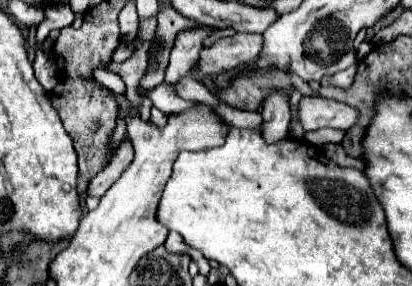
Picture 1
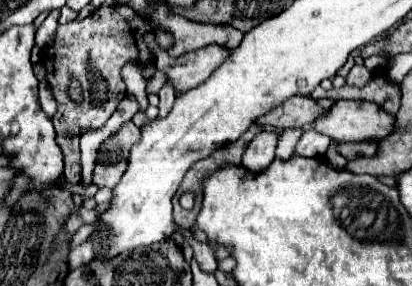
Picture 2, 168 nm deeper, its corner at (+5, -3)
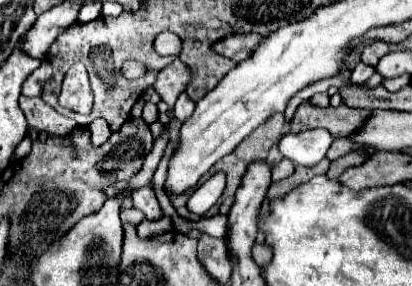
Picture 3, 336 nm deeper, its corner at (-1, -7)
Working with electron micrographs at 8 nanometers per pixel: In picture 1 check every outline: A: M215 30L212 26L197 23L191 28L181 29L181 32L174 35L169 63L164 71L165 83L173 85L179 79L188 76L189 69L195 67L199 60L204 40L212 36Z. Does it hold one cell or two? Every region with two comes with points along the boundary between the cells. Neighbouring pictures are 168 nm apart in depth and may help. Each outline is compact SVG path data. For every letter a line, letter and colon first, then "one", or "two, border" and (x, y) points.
A: one

